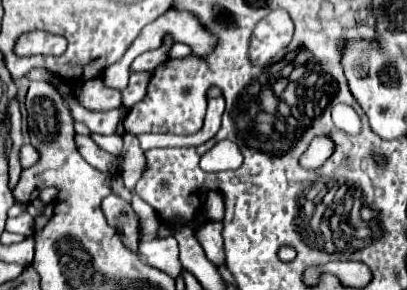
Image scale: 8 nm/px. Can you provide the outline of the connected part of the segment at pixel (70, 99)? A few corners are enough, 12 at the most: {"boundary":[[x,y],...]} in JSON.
{"boundary":[[67,96],[73,118],[93,134],[113,134],[121,110],[89,110]]}

